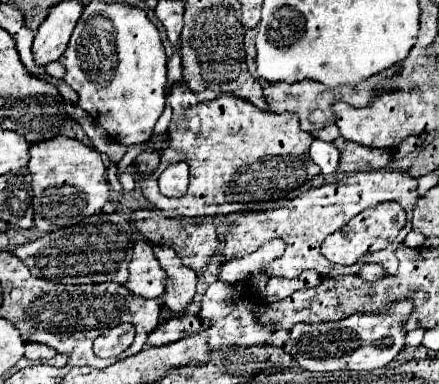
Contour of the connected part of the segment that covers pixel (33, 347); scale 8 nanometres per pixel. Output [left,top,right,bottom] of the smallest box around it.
[25,342,57,360]

